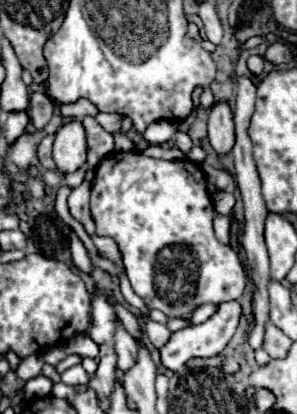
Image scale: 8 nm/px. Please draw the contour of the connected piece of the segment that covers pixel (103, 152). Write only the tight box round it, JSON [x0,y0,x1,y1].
[82,115,114,169]

